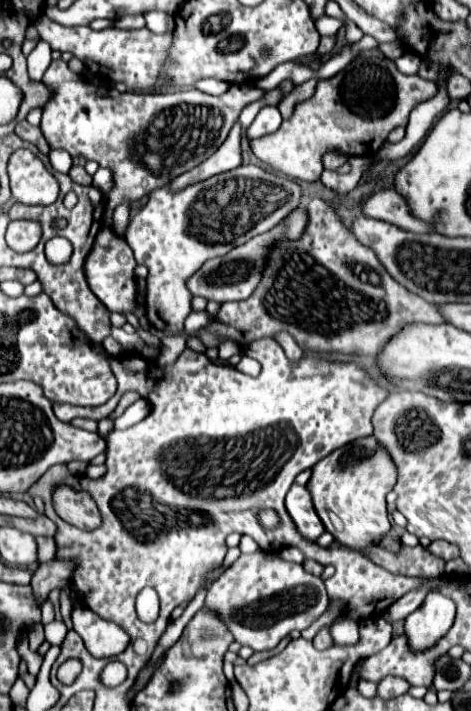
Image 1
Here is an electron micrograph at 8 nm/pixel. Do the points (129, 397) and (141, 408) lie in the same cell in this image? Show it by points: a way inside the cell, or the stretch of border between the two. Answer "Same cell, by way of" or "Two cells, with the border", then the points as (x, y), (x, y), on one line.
Two cells, with the border (114, 419), (117, 419), (131, 404), (134, 404), (142, 397)

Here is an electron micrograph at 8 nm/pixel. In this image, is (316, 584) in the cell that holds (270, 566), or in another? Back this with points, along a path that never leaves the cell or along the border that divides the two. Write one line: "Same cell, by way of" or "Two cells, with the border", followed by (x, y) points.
Same cell, by way of (282, 572)

